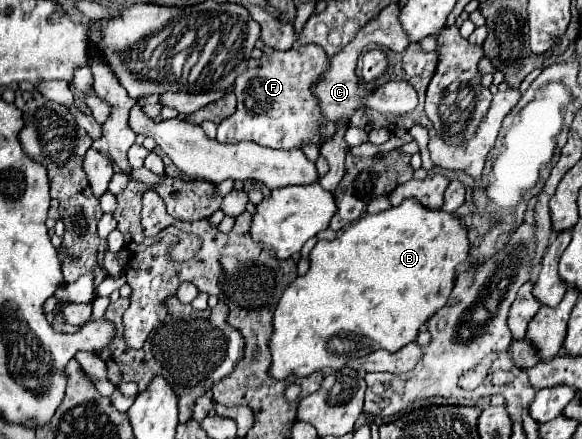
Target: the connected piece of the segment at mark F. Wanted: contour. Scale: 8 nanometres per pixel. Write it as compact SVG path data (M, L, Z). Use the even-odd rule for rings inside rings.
M317 45L289 51L263 51L259 59L249 59L247 69L235 81L237 111L219 123L217 141L232 144L253 141L275 149L299 149L305 141L321 145L317 125L323 113L311 87L327 67L329 57Z

